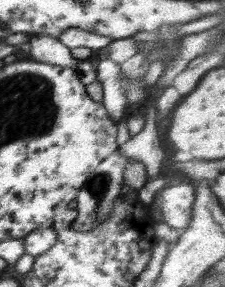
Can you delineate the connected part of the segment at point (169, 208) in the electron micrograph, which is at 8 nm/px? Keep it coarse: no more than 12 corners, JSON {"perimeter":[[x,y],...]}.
{"perimeter":[[194,182],[159,190],[163,220],[182,231],[192,221]]}

